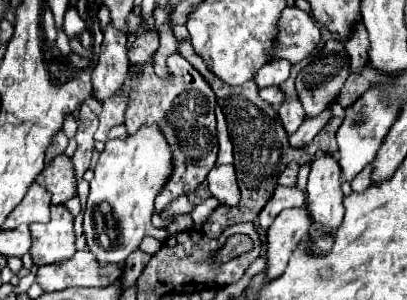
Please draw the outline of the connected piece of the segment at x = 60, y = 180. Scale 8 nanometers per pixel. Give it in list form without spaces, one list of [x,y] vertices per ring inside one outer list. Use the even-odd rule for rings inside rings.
[[[66,154],[56,156],[42,172],[52,194],[52,204],[64,204],[76,196],[74,166]]]

